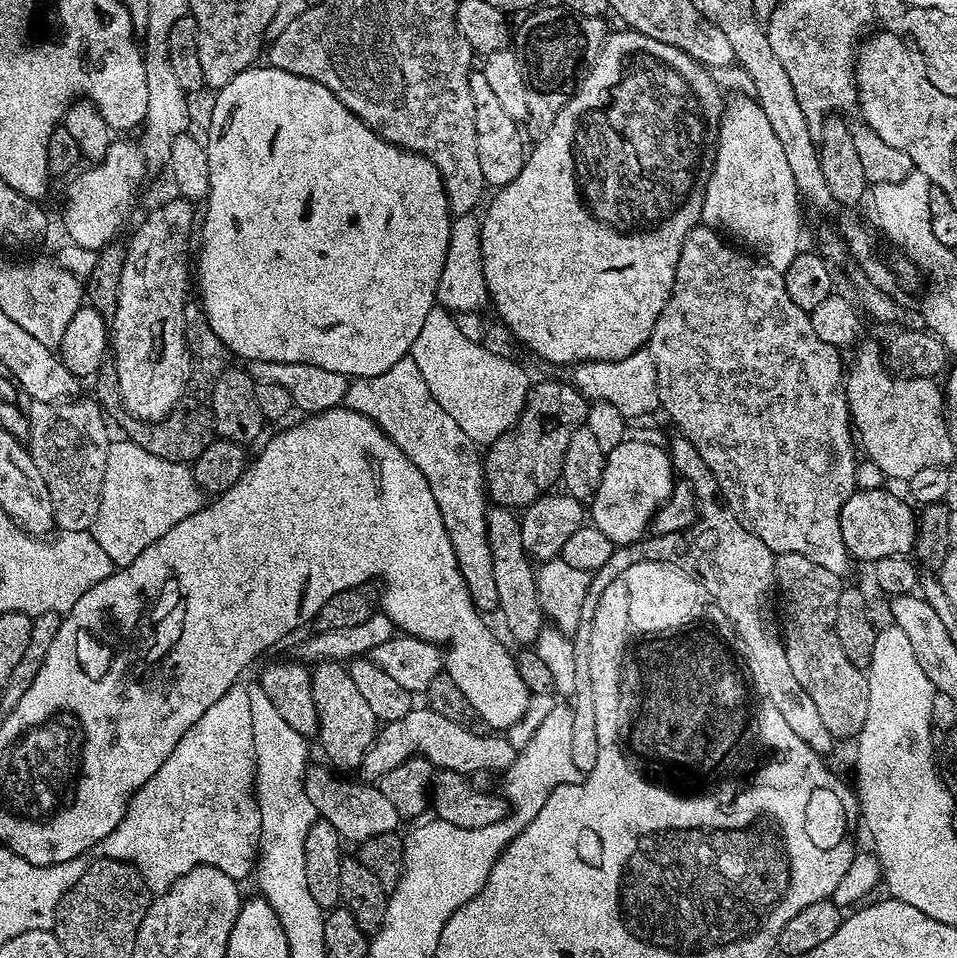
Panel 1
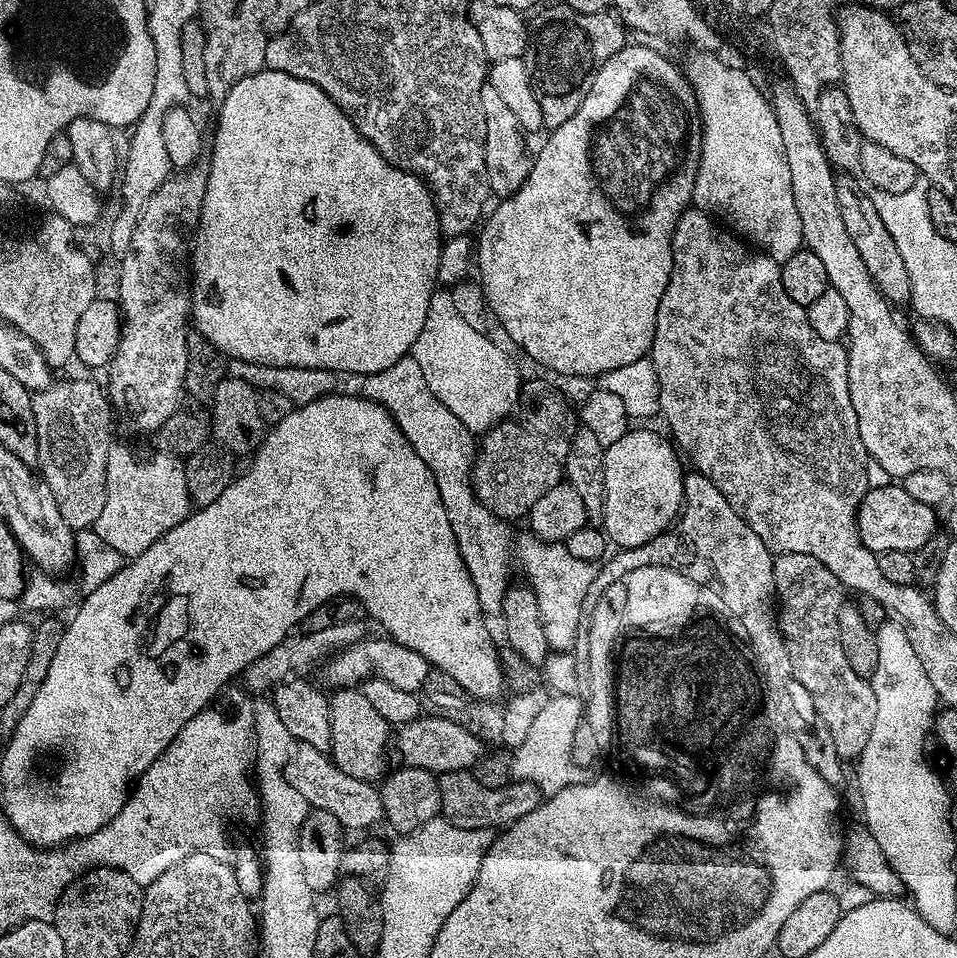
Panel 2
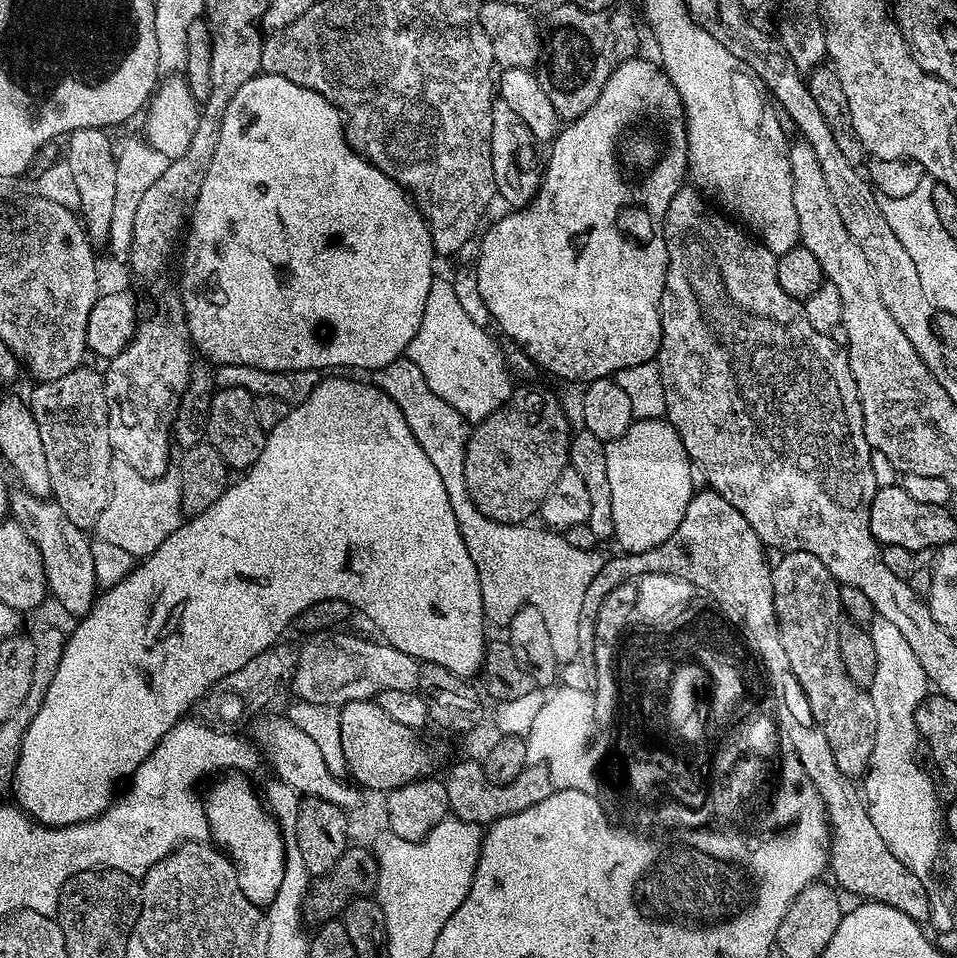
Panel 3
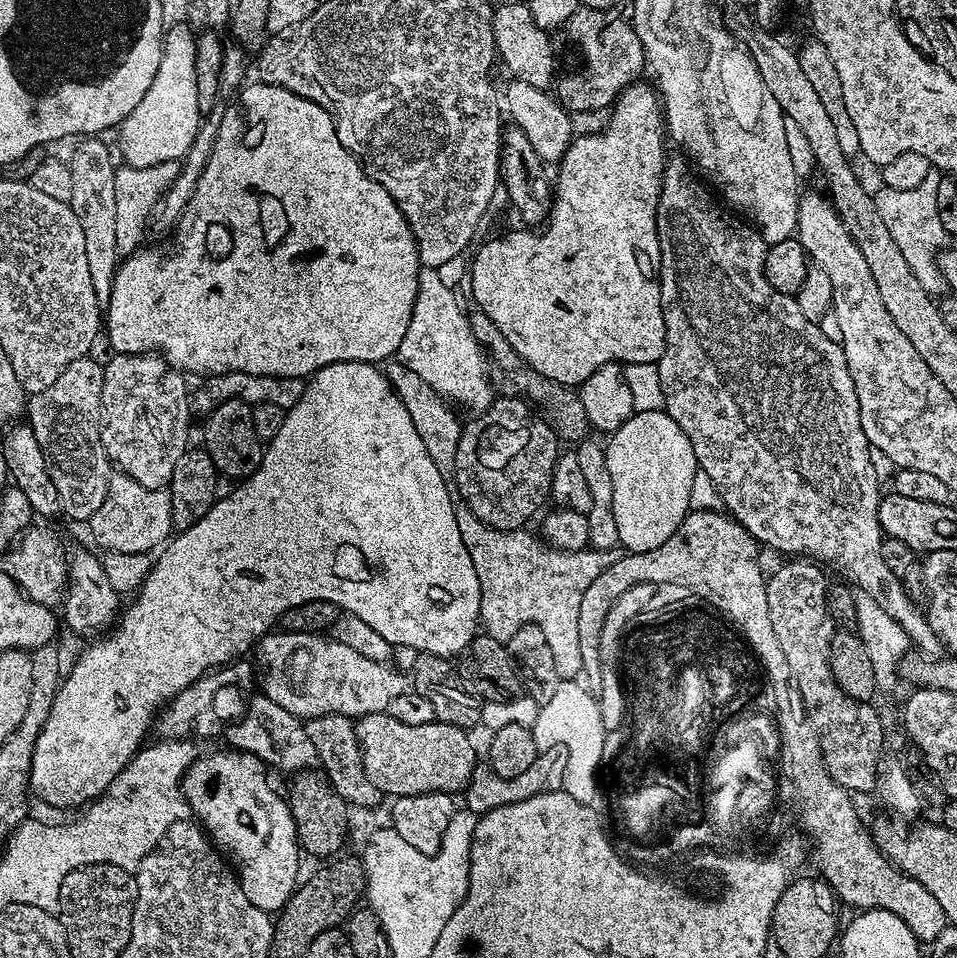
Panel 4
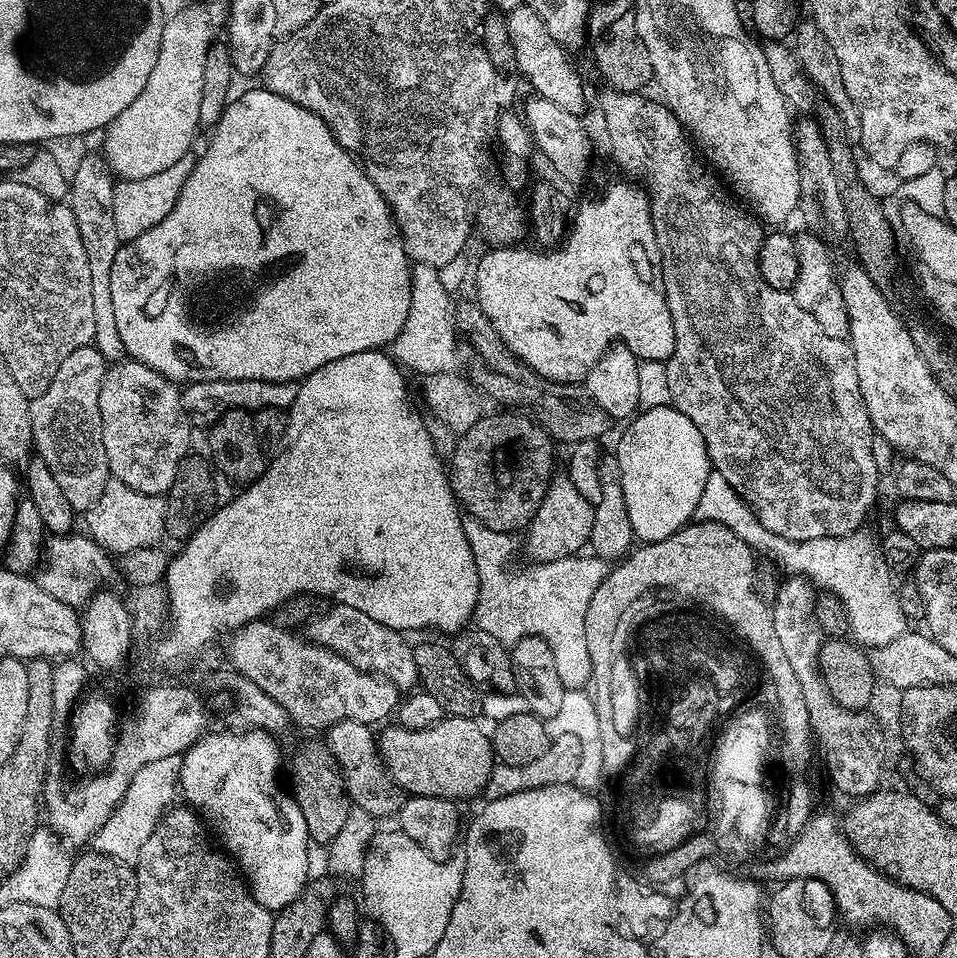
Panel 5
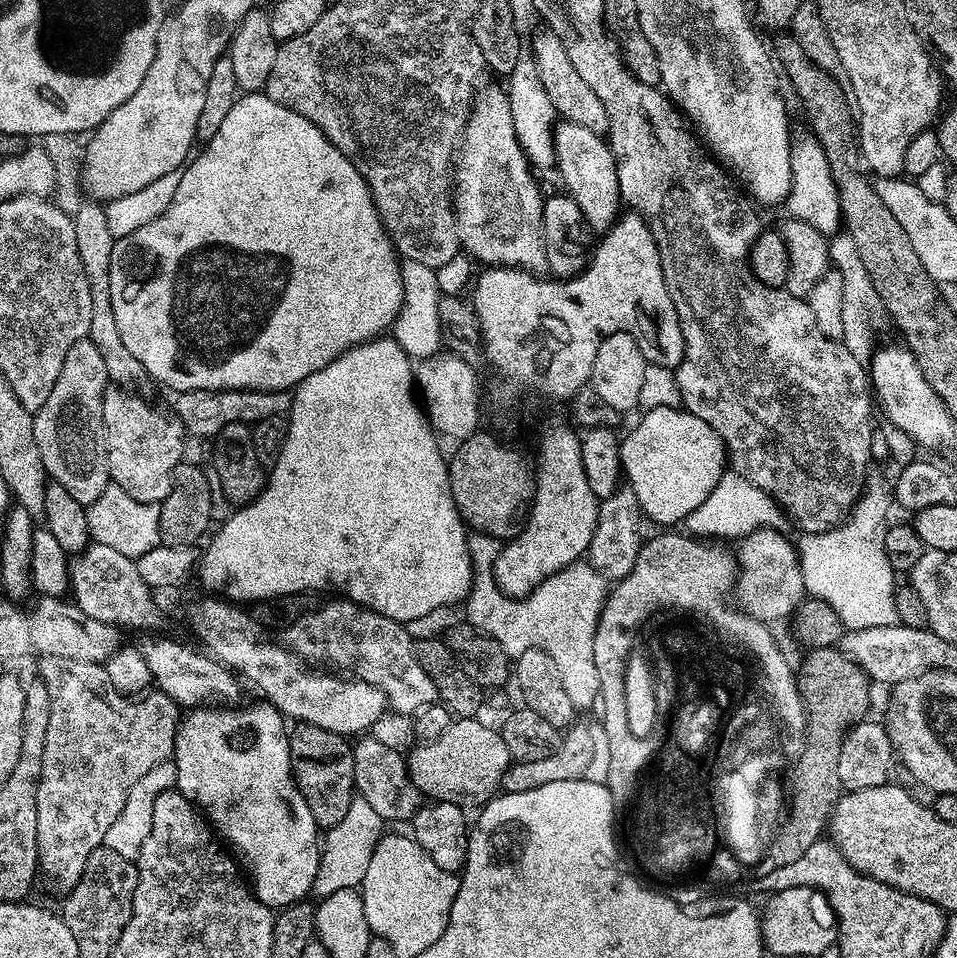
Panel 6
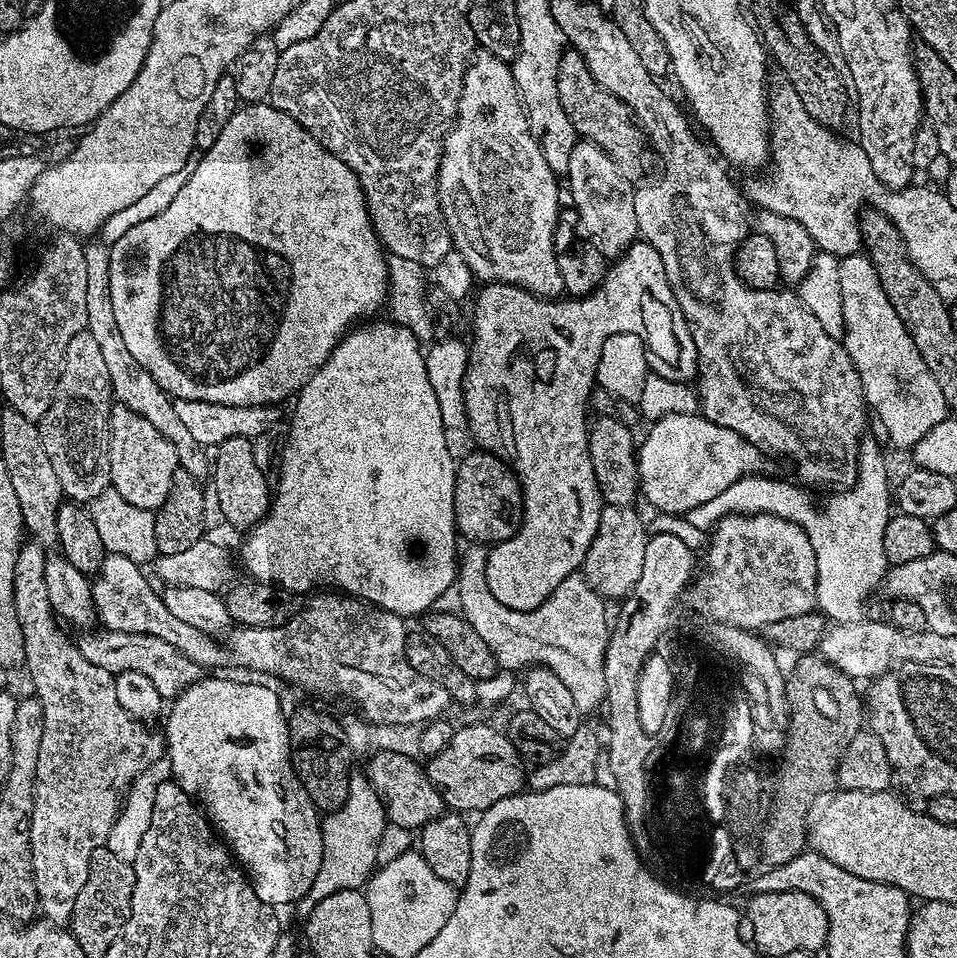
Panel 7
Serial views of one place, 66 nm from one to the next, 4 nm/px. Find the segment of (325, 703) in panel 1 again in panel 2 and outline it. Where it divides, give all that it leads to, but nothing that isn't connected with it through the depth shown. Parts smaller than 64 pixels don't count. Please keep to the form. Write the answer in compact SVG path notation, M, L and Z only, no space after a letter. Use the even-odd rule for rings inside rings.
M359 687L338 688L331 693L328 709L330 710L330 755L332 761L342 770L342 774L350 774L350 778L379 781L385 775L384 755L390 752L390 725Z

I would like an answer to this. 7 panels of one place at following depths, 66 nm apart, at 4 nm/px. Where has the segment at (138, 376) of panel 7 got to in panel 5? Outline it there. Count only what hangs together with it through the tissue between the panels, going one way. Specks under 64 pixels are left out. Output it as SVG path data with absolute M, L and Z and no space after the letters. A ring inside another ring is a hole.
M89 154L82 159L78 170L70 181L66 193L67 203L78 224L79 237L86 250L87 265L90 266L91 299L94 302L94 338L91 343L109 362L125 359L122 337L114 322L114 302L110 298L110 269L114 266L114 254L122 247L118 230L114 226L114 177L108 171L103 155Z

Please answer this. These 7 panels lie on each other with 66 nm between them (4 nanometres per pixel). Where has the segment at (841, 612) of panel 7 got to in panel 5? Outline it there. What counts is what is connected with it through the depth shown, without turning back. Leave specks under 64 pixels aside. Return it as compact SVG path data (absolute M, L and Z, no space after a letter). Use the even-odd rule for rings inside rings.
M714 470L709 472L706 480L706 486L703 487L702 497L698 500L698 506L695 507L695 514L693 516L695 521L710 521L710 522L718 522L719 525L726 526L732 533L736 533L738 538L741 538L742 542L746 542L754 552L759 557L766 558L774 558L775 562L782 568L785 568L785 573L788 574L799 574L807 578L807 580L812 581L813 584L816 585L817 589L833 592L842 602L842 606L846 606L846 614L848 615L848 631L850 633L851 639L855 641L855 643L861 646L869 646L868 644L872 644L871 646L879 646L882 644L889 644L890 642L894 642L894 638L898 638L899 636L904 635L906 629L909 627L910 621L907 617L904 616L902 612L901 606L899 606L899 598L897 596L897 585L892 580L893 577L890 575L887 566L884 565L883 555L878 551L878 544L871 540L870 537L864 536L865 533L863 531L854 532L851 536L827 536L826 538L814 538L813 540L787 540L786 538L782 538L781 536L775 536L773 532L768 532L757 519L755 514L755 509L743 498L743 495L735 488L732 488L729 482L726 481L726 478L722 477L722 474L718 474Z

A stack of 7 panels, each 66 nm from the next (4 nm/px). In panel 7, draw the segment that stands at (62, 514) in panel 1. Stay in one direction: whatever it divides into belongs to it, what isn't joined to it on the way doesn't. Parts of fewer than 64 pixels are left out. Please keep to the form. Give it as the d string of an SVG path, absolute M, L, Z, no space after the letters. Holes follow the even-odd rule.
M88 331L74 334L74 338L70 338L70 346L66 346L50 410L46 410L46 414L38 422L42 450L46 450L46 458L50 458L50 466L54 466L54 474L58 474L58 482L69 501L90 502L98 498L98 494L105 492L112 483L108 457L108 419L113 403L110 374L106 374L106 361L102 359L100 348L94 343L94 338L90 338Z

